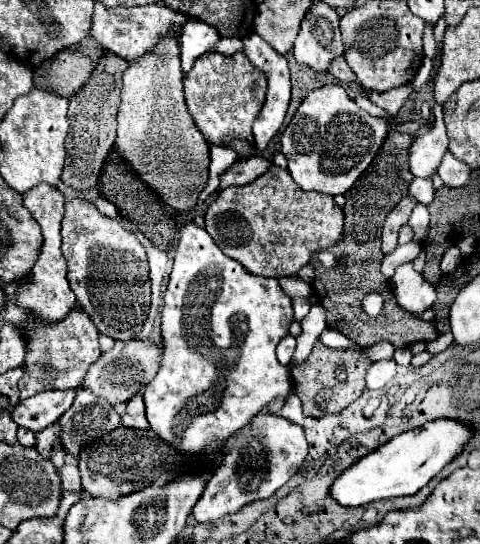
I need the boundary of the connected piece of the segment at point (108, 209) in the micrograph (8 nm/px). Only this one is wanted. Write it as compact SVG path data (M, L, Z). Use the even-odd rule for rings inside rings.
M97 199L95 201L95 205L97 205L97 209L103 213L103 215L107 215L107 217L115 217L115 219L119 219L121 215L119 215L119 211L117 211L117 207L113 205L113 203L109 203L107 199Z

